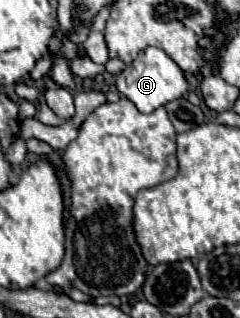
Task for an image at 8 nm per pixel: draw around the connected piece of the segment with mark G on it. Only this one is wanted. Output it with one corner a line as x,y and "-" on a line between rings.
146,47
132,65
128,65
118,77
116,77
116,87
118,91
128,97
140,113
152,113
154,109
186,95
188,91
188,81
182,73
182,69
158,47

